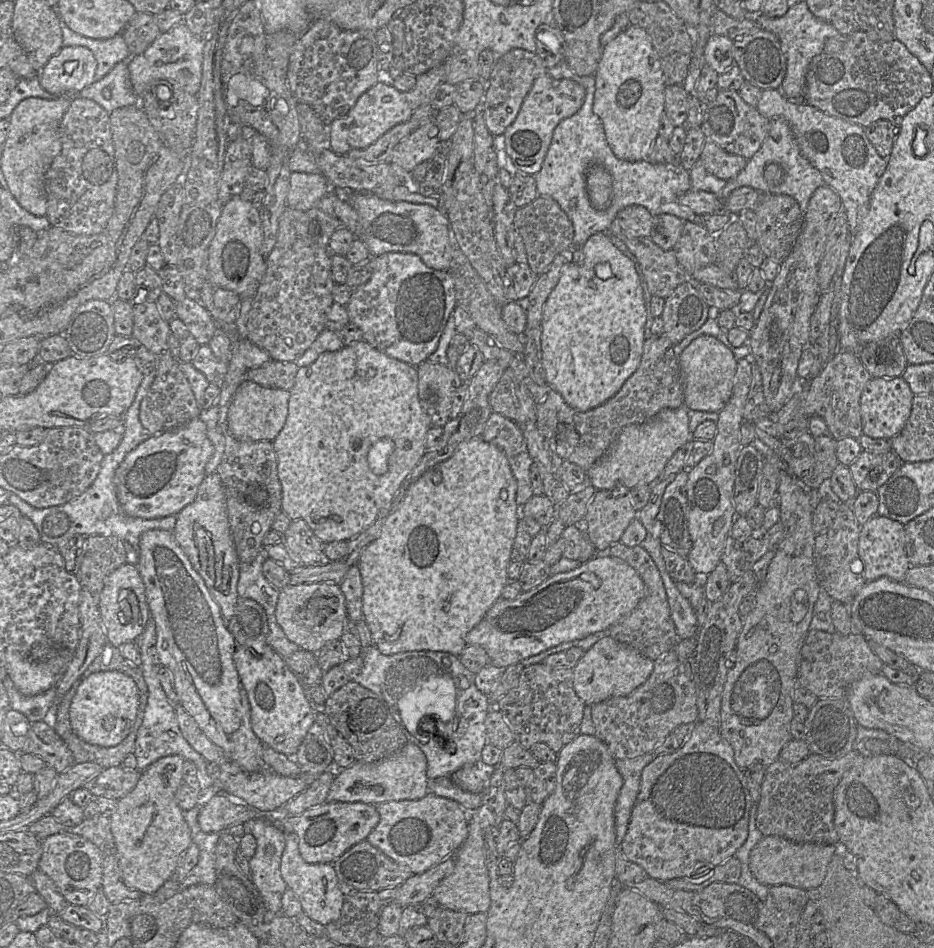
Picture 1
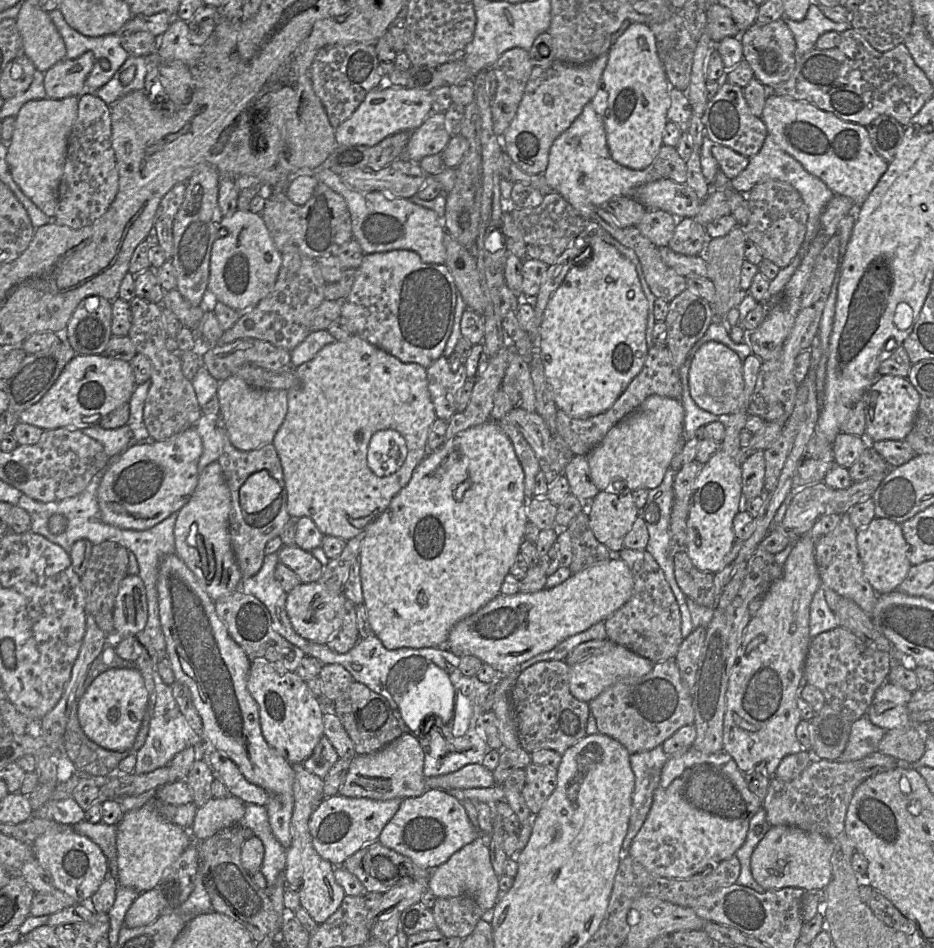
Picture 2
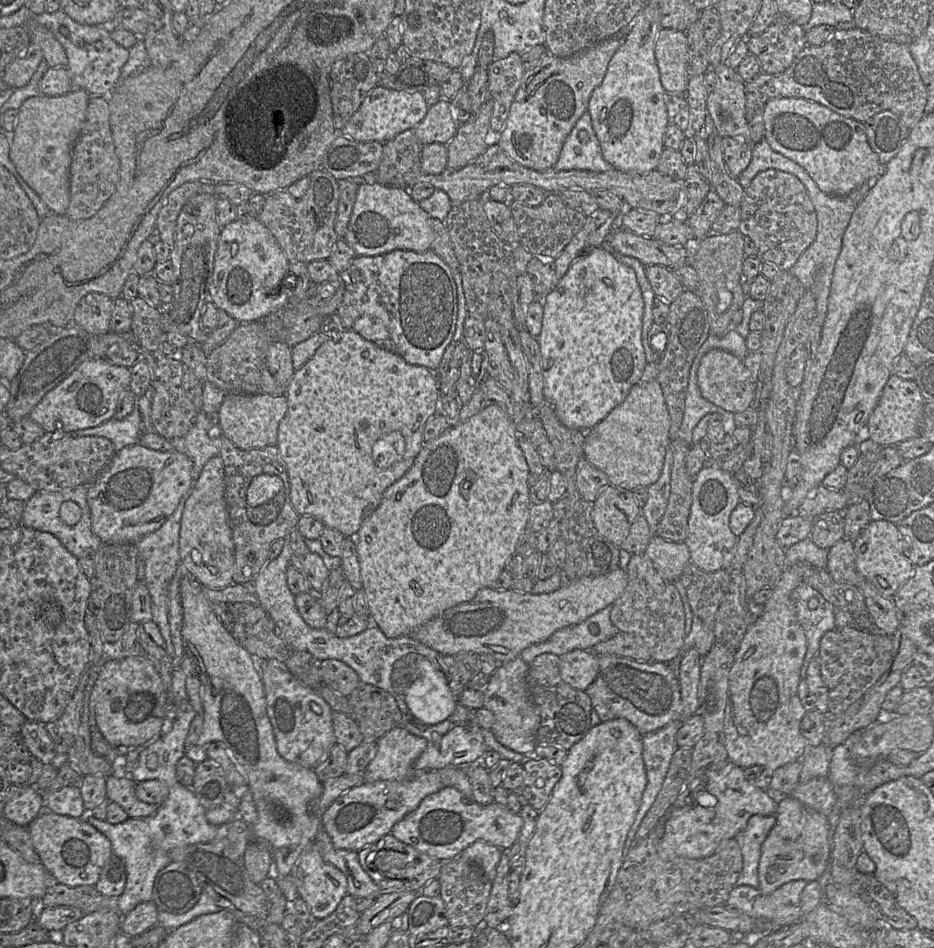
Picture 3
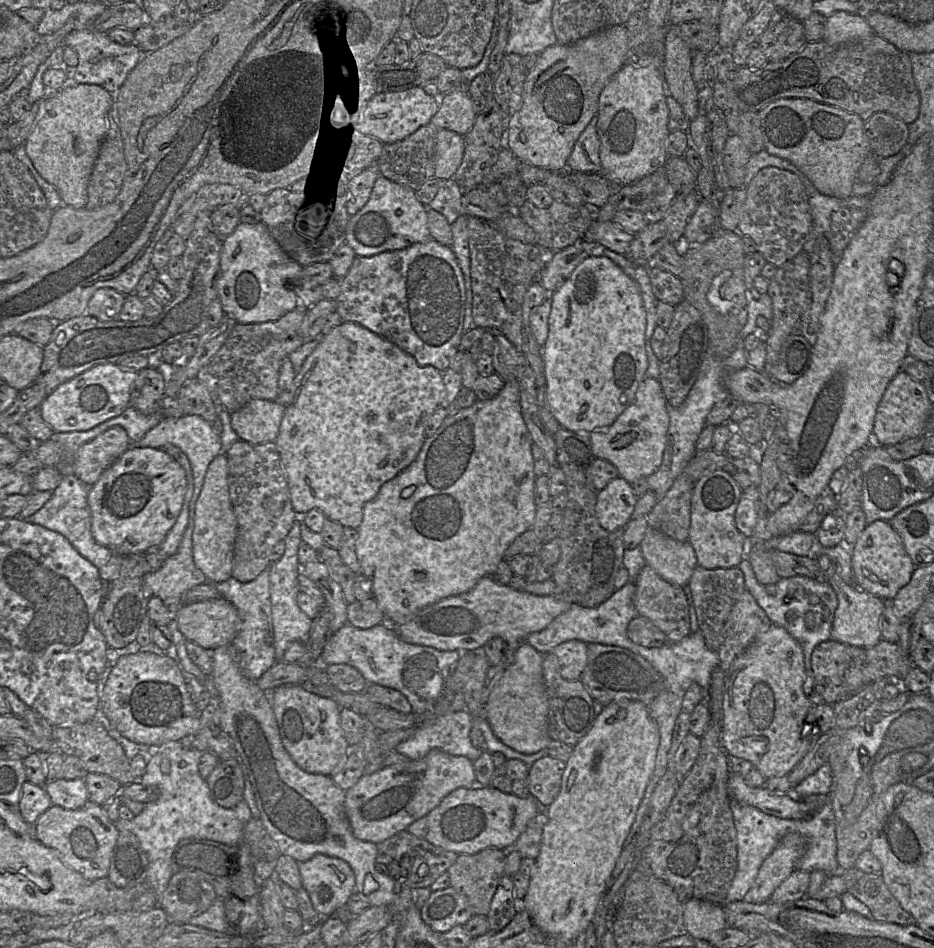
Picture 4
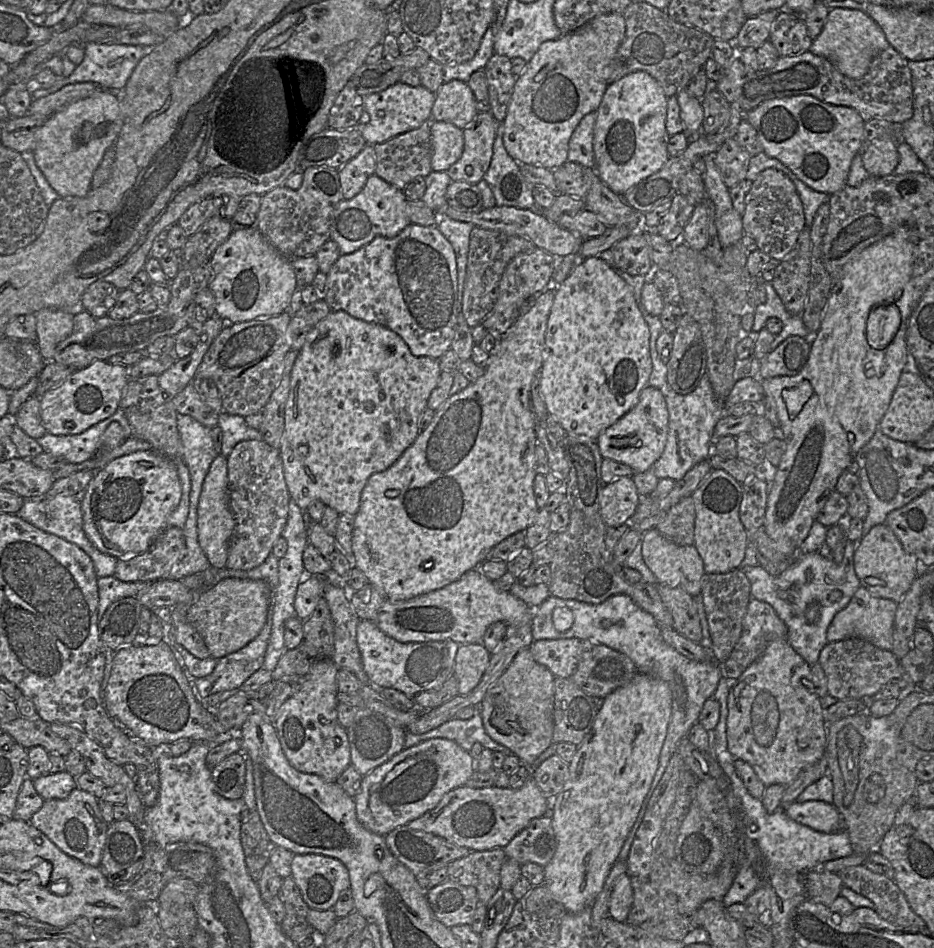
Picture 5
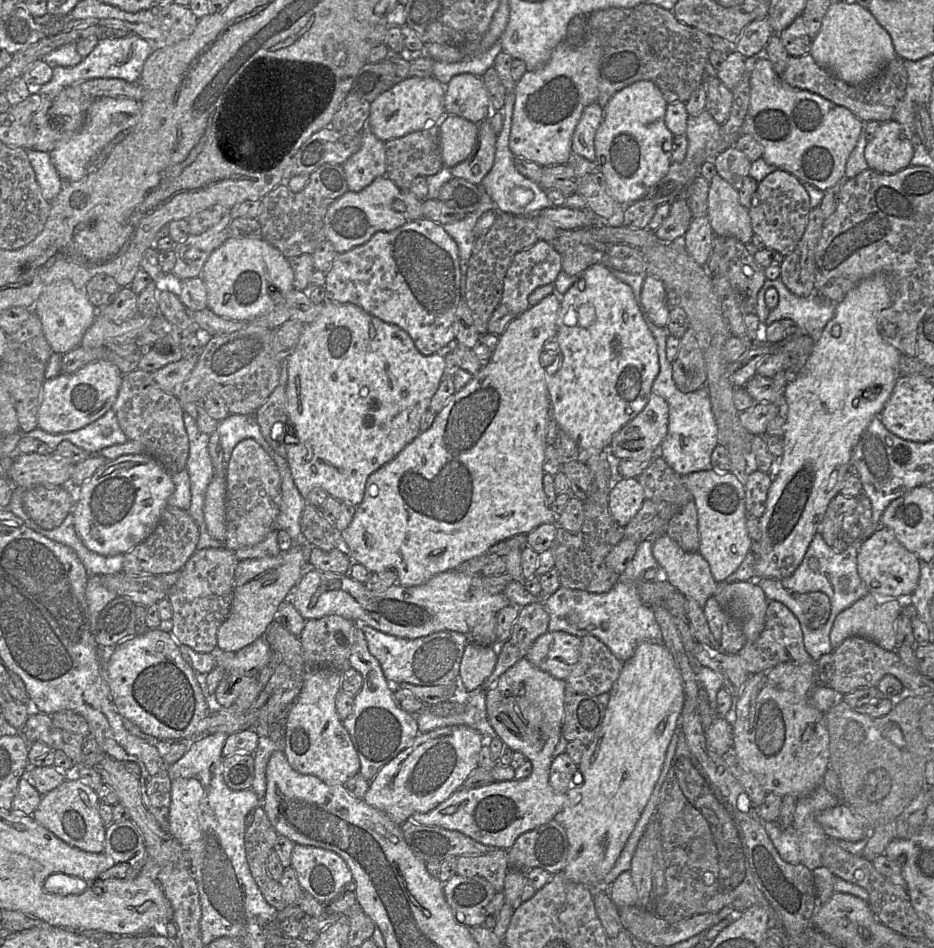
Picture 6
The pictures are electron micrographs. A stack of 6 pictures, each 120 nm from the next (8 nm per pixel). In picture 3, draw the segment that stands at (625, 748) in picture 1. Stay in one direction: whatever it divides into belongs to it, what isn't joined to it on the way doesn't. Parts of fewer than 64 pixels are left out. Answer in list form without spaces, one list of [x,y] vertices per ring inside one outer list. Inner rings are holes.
[[[613,654],[598,656],[597,677],[585,691],[601,722],[625,718],[643,736],[661,729],[677,718],[681,720],[680,684],[673,667],[665,662],[640,661]]]

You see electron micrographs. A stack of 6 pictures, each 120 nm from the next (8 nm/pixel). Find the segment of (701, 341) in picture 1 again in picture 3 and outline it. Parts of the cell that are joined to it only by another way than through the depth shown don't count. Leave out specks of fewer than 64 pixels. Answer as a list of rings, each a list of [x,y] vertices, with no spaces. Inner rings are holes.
[[[712,349],[703,356],[697,371],[697,382],[705,399],[732,413],[743,412],[753,405],[756,397],[757,382],[750,370],[738,357],[721,349]]]

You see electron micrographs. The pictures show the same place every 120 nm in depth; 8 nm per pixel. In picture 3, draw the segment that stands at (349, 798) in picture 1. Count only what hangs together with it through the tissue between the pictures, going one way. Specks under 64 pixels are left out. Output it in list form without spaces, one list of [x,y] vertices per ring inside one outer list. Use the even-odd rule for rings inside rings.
[[[395,727],[377,741],[377,752],[363,772],[364,783],[405,780],[427,747],[427,741],[403,727]]]

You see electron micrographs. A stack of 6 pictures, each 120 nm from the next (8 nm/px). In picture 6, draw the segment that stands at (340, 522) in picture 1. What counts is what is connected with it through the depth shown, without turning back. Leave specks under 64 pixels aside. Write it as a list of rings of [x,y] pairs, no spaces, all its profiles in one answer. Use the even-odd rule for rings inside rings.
[[[325,300],[318,317],[313,322],[305,324],[296,349],[288,357],[286,395],[289,427],[287,427],[288,432],[284,441],[286,443],[286,460],[300,494],[306,497],[313,488],[320,487],[339,501],[350,502],[354,506],[358,506],[363,500],[369,475],[391,461],[421,433],[421,419],[429,409],[431,400],[444,377],[444,369],[445,359],[442,352],[432,355],[421,354],[409,334],[397,325],[384,322],[355,304],[341,304]]]

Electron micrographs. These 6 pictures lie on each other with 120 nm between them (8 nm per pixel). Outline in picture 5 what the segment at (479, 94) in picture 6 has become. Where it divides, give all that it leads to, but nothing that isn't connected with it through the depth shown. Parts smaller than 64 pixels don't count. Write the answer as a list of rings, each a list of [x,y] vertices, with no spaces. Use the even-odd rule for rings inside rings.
[[[457,79],[444,82],[435,94],[432,121],[450,122],[464,129],[478,113],[475,97],[467,82]]]

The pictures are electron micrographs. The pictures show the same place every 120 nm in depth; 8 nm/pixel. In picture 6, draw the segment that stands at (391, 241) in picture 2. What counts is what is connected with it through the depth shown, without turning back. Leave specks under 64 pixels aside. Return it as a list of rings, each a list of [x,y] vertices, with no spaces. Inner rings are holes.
[[[379,176],[359,192],[347,190],[333,201],[324,218],[324,233],[338,254],[347,252],[367,242],[378,231],[392,231],[407,222],[402,212],[393,209],[395,199],[400,199],[399,187],[389,178]]]

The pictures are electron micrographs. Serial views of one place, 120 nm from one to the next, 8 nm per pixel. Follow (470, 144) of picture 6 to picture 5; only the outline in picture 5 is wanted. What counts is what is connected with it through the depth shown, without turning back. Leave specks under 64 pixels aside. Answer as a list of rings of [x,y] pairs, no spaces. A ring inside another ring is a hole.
[[[431,121],[432,171],[447,171],[464,150],[463,129],[450,122]]]

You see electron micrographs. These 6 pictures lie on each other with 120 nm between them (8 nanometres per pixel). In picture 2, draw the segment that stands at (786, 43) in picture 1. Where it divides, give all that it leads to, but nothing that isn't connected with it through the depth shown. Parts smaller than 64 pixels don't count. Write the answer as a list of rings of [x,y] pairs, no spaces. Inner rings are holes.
[[[811,3],[806,17],[802,21],[794,21],[782,17],[792,31],[796,42],[796,60],[815,47],[817,39],[827,31],[842,33],[851,27],[850,22],[837,23],[827,18],[820,8]]]

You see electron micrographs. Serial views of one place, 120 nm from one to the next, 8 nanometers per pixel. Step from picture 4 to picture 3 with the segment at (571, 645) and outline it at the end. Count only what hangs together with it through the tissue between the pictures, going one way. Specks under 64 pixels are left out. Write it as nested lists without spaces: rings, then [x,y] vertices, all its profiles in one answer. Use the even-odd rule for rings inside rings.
[[[576,649],[560,656],[562,679],[571,687],[585,691],[596,679],[599,656],[590,650]]]

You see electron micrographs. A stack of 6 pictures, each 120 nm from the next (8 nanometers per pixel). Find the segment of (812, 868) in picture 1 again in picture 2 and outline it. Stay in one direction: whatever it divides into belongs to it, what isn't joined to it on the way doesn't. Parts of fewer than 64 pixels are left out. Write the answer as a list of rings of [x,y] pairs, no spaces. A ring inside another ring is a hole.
[[[779,825],[769,828],[751,856],[751,872],[755,881],[766,891],[785,887],[801,888],[806,892],[826,888],[832,877],[833,840],[818,833]]]

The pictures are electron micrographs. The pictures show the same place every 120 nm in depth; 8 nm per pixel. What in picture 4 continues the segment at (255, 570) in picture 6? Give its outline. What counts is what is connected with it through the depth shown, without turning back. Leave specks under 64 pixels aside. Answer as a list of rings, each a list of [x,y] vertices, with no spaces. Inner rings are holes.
[[[223,597],[184,604],[174,620],[185,638],[208,651],[230,645],[241,623],[236,607]]]

